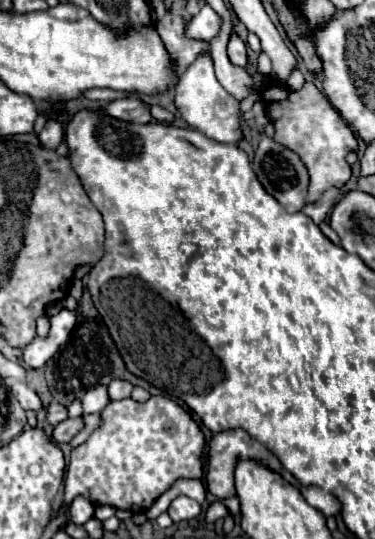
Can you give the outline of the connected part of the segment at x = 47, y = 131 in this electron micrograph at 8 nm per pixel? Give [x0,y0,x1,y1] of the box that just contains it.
[38,122,64,150]

